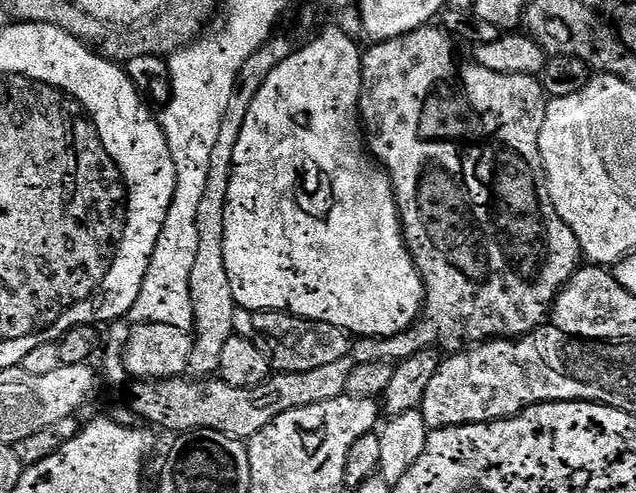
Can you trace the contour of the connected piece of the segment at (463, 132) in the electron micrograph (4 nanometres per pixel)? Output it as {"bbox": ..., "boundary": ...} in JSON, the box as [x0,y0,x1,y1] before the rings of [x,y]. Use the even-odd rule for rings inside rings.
{"bbox":[350,27,581,365],"boundary":[[[424,27],[388,41],[374,42],[370,46],[372,49],[363,53],[359,112],[365,144],[371,156],[386,169],[391,177],[395,188],[395,202],[399,208],[399,222],[403,225],[403,237],[407,241],[407,249],[411,252],[415,265],[419,268],[425,296],[423,311],[410,329],[385,337],[358,338],[352,344],[350,356],[356,365],[382,361],[398,363],[417,355],[417,351],[432,347],[438,347],[440,350],[447,349],[443,351],[458,351],[464,347],[478,345],[481,341],[524,337],[526,333],[532,333],[548,320],[553,308],[552,302],[581,265],[581,250],[577,243],[577,235],[569,231],[565,219],[557,215],[551,202],[545,167],[539,150],[539,136],[541,127],[545,123],[545,111],[549,100],[543,84],[540,83],[538,77],[501,75],[497,71],[485,71],[485,67],[476,65],[471,59],[458,61],[455,58],[454,44],[456,45],[456,42],[442,28]]]}

